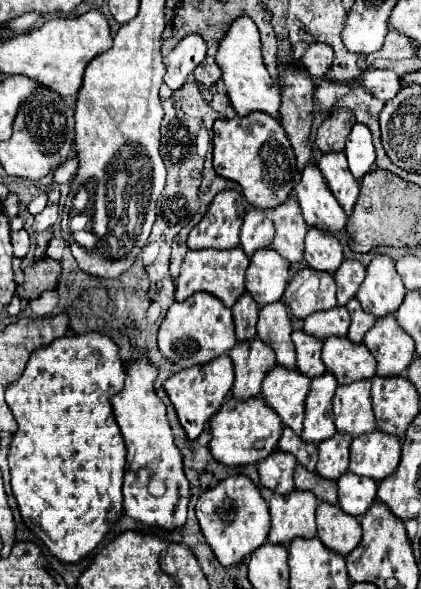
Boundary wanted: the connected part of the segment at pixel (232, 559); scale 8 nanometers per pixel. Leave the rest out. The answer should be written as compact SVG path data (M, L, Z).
M244 474L228 476L218 482L218 486L208 488L196 500L196 516L200 520L200 530L214 550L222 566L232 566L242 562L248 554L260 548L266 542L270 530L270 512L268 502L262 498L258 486Z

